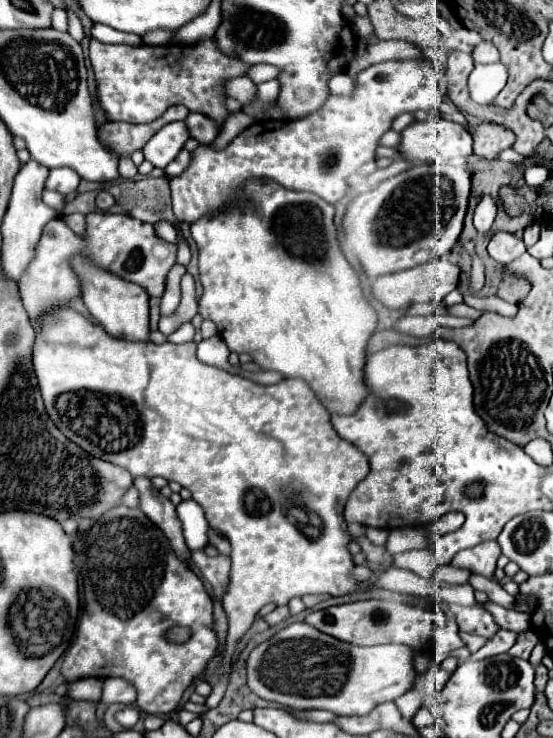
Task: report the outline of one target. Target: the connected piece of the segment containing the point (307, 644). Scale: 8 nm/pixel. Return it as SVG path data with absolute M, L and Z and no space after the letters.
M292 623L250 653L246 661L246 677L250 691L258 693L258 697L290 709L326 709L336 715L366 715L380 703L404 695L412 687L416 673L412 669L412 649L406 645L356 647L320 633L306 623Z

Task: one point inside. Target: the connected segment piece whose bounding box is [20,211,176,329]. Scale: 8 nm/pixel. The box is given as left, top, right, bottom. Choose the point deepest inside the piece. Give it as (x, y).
(122, 245)

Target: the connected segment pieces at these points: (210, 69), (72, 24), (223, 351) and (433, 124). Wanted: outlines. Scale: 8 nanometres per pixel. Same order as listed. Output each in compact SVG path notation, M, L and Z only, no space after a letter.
M90 39L90 63L96 77L98 103L106 111L108 121L126 121L126 123L152 123L158 119L170 105L186 105L190 111L214 117L222 121L222 107L226 93L222 91L222 83L244 75L248 69L246 63L226 57L218 51L214 39L206 39L196 45L106 45L96 39Z
M66 9L66 13L68 13L68 33L70 33L76 41L82 41L84 31L82 31L82 23L80 23L80 19L76 17L76 13L74 13L72 9Z
M212 337L212 339L204 339L198 343L198 359L202 363L210 363L210 365L218 365L226 371L232 371L232 365L228 363L228 347L220 337Z
M438 115L430 117L430 121L414 121L400 133L398 153L402 159L410 163L442 163L456 157L468 157L472 153L472 139L466 131L466 127L452 123L448 119L442 119Z

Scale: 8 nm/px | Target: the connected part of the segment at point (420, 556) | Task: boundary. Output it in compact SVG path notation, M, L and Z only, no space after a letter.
M412 549L412 551L404 551L394 555L394 565L402 567L402 569L410 569L418 575L422 575L424 567L428 567L432 563L432 553L428 553L426 549Z

